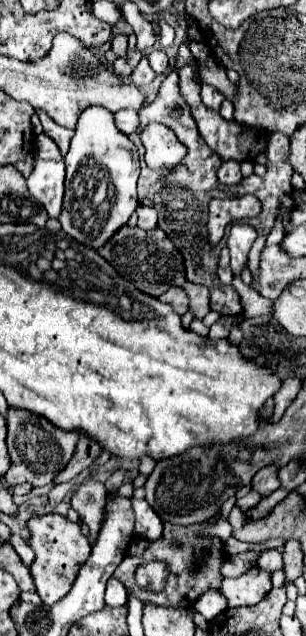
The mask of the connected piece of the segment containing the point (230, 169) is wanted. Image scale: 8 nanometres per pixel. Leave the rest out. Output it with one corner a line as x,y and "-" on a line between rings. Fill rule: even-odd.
235,160
223,162
217,170
217,178
225,186
235,186
237,182
241,182
243,176
241,176
241,170
239,170
239,162
235,162

